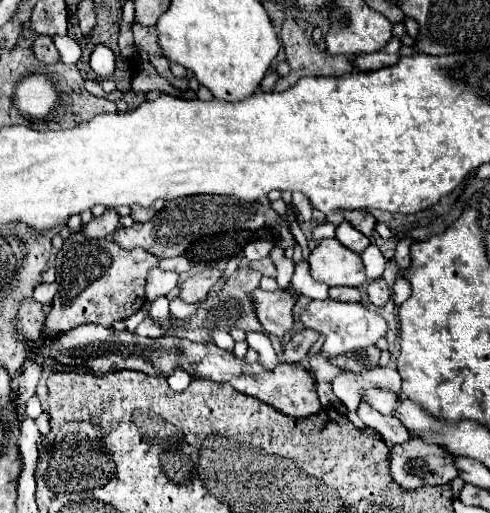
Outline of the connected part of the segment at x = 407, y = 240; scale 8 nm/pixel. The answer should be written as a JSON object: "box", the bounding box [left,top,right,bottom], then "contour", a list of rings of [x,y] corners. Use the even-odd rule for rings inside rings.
{"box":[396,236,414,270],"contour":[[[404,236],[404,238],[398,242],[398,248],[396,248],[396,262],[398,262],[400,270],[408,268],[408,264],[410,264],[410,244],[412,244],[412,242],[414,242],[414,240],[412,240],[410,236]]]}

